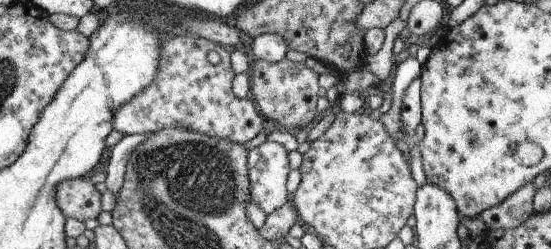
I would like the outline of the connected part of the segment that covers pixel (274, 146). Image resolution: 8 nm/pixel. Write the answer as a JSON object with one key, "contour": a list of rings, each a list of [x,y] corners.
{"contour":[[[264,141],[246,153],[249,180],[249,200],[266,217],[279,206],[289,202],[285,178],[289,173],[288,152],[278,143]]]}

